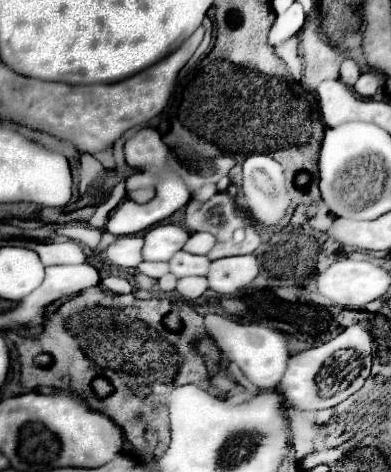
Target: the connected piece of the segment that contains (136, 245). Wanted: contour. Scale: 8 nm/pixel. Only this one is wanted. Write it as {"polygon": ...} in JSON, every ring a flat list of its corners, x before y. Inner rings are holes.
{"polygon":[[125,235,125,237,119,237,113,245,109,245,101,257,107,265,135,269,143,261,141,249,143,249,141,235]]}

